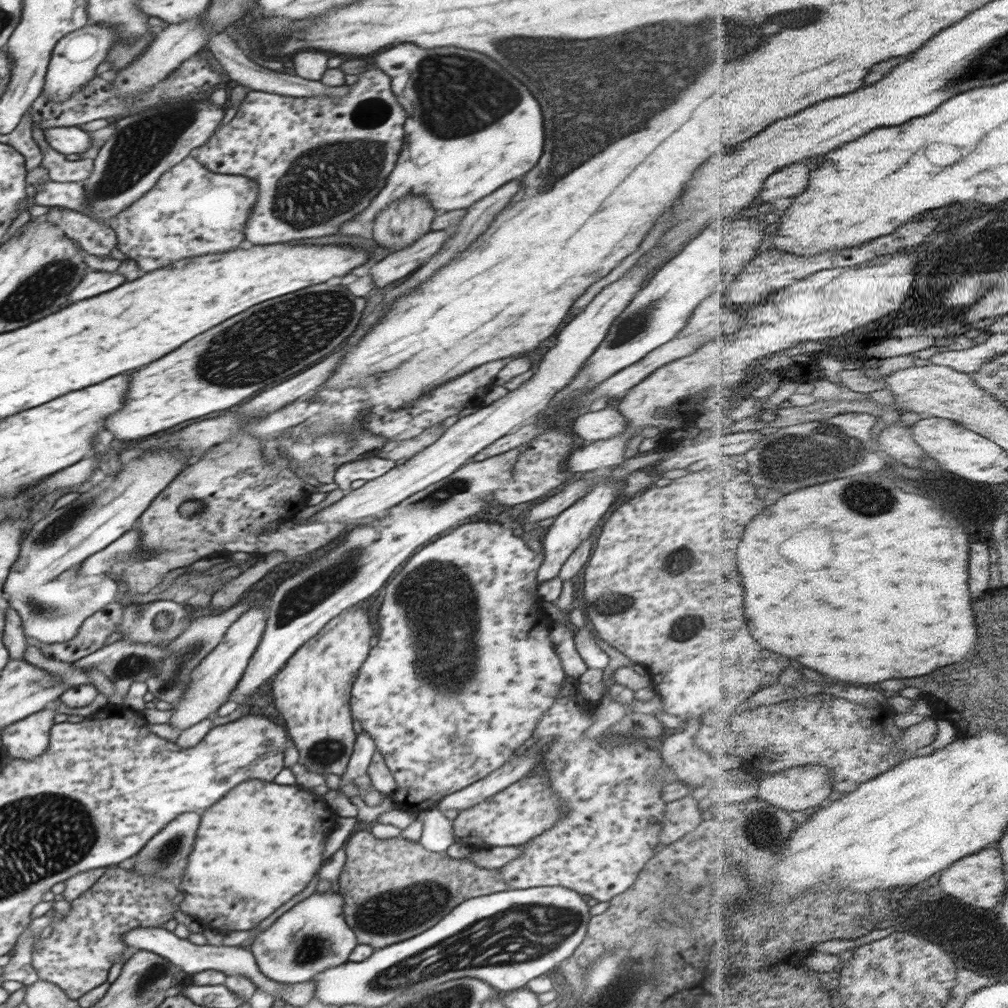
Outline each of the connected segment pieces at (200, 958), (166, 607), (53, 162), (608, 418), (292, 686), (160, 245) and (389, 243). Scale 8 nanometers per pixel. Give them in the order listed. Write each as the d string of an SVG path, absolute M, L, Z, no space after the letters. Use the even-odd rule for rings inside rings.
M163 927L160 928L137 928L123 936L123 941L131 948L137 950L147 950L158 954L158 956L166 958L177 969L184 970L187 973L204 972L204 970L217 970L223 972L227 976L245 976L249 978L254 984L255 988L261 988L264 992L268 992L270 996L278 998L277 994L283 990L285 983L277 983L275 980L270 980L264 976L258 968L255 956L248 946L216 946L216 945L196 945L189 939L181 939L174 935L172 931L168 931Z
M159 600L151 603L130 604L124 606L122 620L117 632L122 638L142 644L166 644L166 646L182 634L184 618L192 621L195 617L182 603ZM159 612L168 612L172 615L172 623L166 630L154 627L154 619Z
M50 145L41 150L41 165L48 170L49 180L54 182L83 182L93 167L93 159L69 157L54 150Z
M606 408L580 415L573 423L573 430L582 440L596 442L615 437L626 430L627 420L618 412Z
M360 606L347 608L325 624L325 627L316 636L298 648L274 678L272 686L276 708L280 716L284 718L286 728L300 754L299 764L306 766L310 772L324 776L335 774L341 777L348 768L357 736L352 727L354 720L349 703L352 682L355 681L362 663L367 659L372 636L368 612L362 610Z
M188 156L165 172L153 188L107 222L115 230L118 250L134 260L141 273L182 258L230 252L245 245L245 224L259 197L258 183L251 178L210 172Z
M423 196L396 200L375 218L372 243L394 253L430 232L437 213Z

